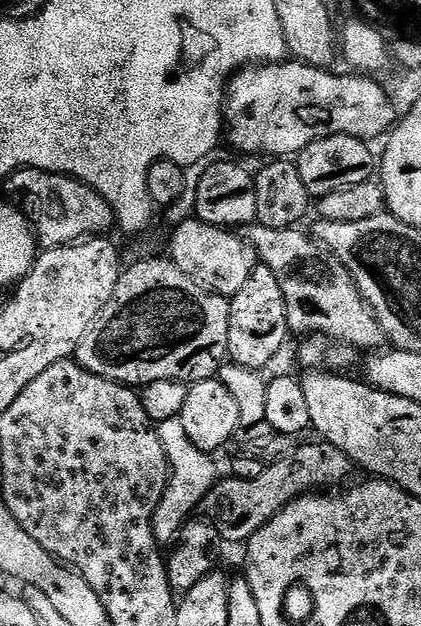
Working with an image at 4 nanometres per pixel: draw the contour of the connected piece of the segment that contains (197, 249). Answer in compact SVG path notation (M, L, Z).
M199 219L191 220L182 221L175 227L170 237L169 260L180 267L184 275L199 281L210 292L221 293L227 299L233 297L240 287L244 287L244 283L248 283L248 275L252 275L260 263L258 252L241 232L209 225Z

